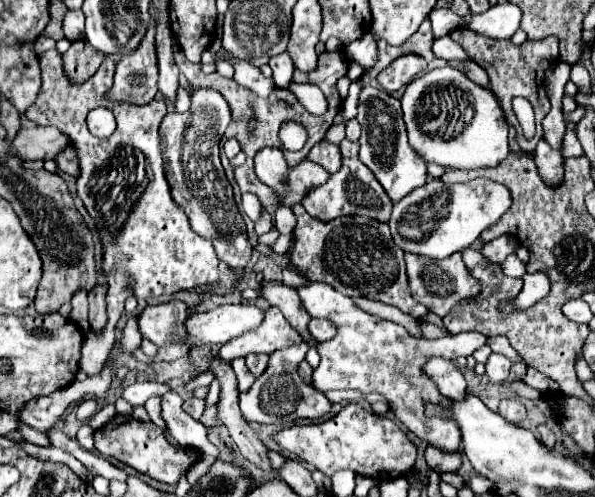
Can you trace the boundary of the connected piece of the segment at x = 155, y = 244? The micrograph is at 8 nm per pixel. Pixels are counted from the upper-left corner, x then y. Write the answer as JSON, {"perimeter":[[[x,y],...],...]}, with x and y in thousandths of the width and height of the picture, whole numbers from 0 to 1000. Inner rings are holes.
{"perimeter":[[[94,99],[71,107],[67,135],[71,183],[64,187],[61,207],[44,223],[44,235],[61,252],[91,252],[121,280],[138,336],[131,356],[131,392],[161,445],[175,489],[171,545],[182,561],[182,646],[175,662],[145,670],[134,722],[134,742],[145,755],[161,755],[192,694],[192,662],[208,630],[212,598],[289,594],[346,569],[366,569],[366,577],[356,577],[353,586],[376,594],[397,577],[400,557],[366,525],[353,485],[319,461],[309,425],[286,400],[266,272],[266,252],[279,231],[279,207],[272,199],[259,199],[245,215],[232,215],[218,207],[188,211],[178,203],[175,187],[185,179],[192,151],[192,127],[182,115],[141,167],[124,167],[111,155],[104,111]],[[168,211],[188,219],[198,247],[195,264],[178,280],[158,276],[145,256],[148,223]]]}

